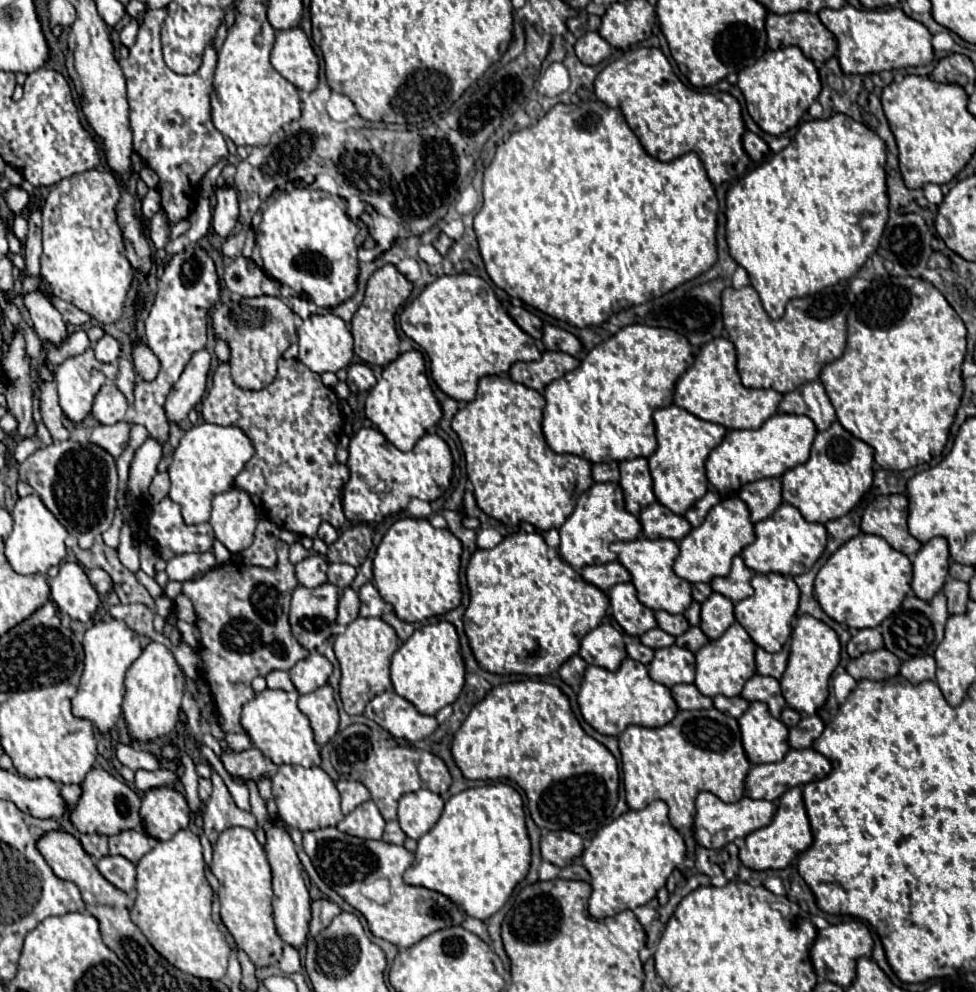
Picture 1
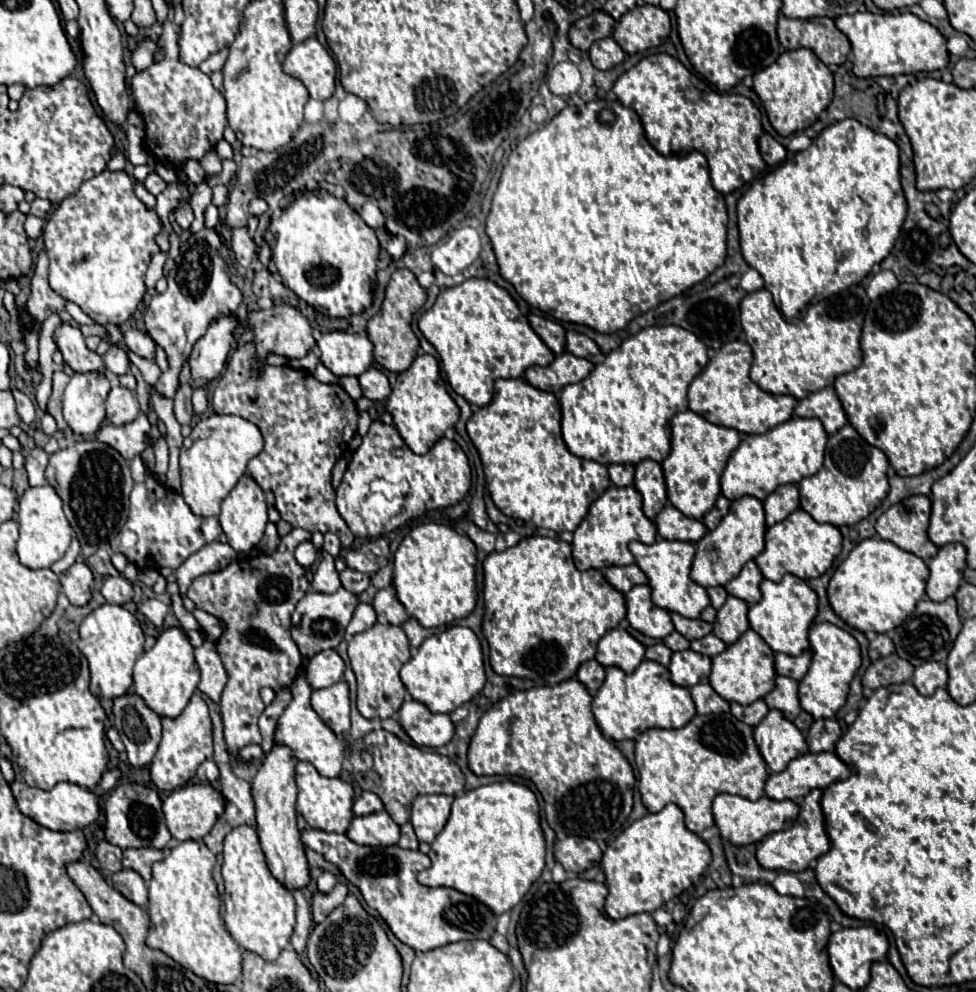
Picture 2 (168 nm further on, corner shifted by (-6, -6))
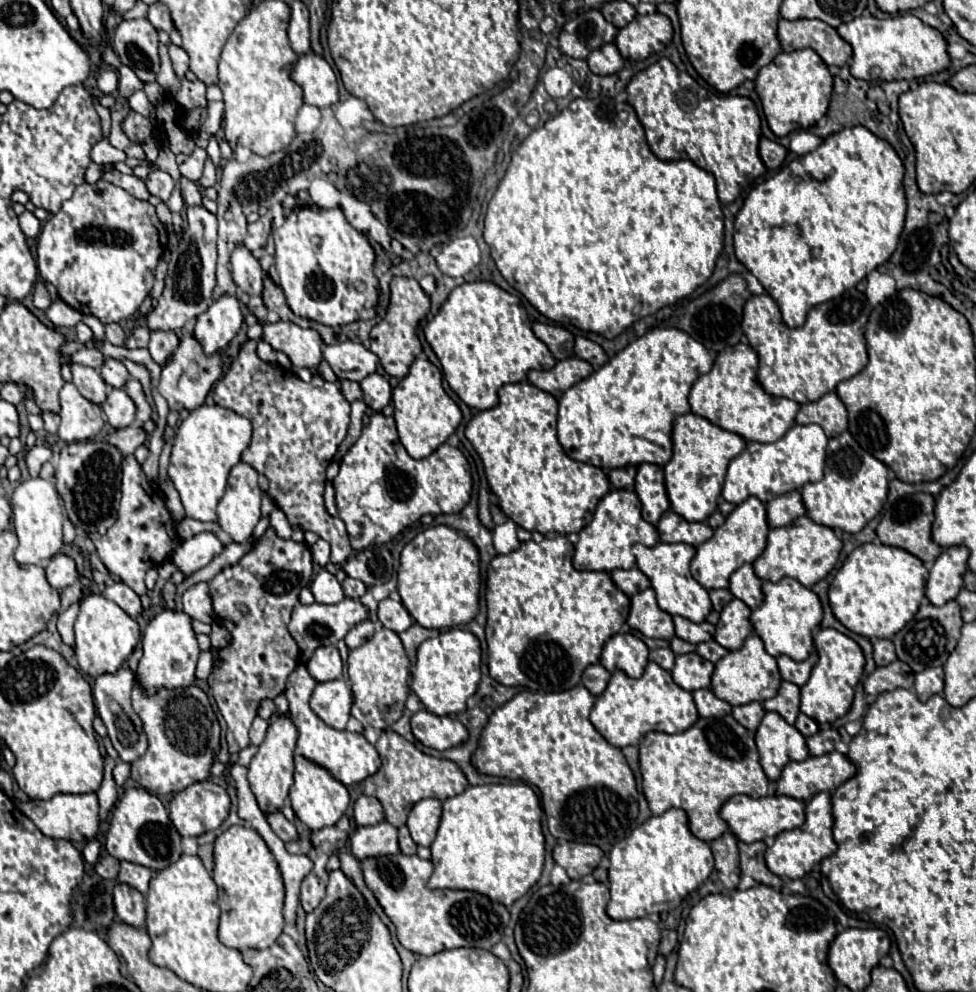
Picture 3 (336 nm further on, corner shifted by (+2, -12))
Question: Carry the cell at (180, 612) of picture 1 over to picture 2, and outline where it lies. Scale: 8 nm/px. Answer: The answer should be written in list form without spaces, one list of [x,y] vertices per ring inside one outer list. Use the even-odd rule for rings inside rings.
[[[195,609],[195,611],[193,611],[193,617],[195,617],[197,623],[201,625],[201,631],[203,631],[205,639],[217,641],[217,639],[221,637],[223,625],[221,625],[221,621],[219,621],[217,617],[213,617],[213,615],[209,615],[207,611],[201,611],[201,609]]]

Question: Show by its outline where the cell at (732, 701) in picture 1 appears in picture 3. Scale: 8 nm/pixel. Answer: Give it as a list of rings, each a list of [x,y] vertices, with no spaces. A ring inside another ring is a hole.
[[[747,703],[747,705],[739,705],[739,707],[733,707],[733,717],[743,725],[747,727],[749,731],[755,731],[763,719],[765,711],[763,711],[763,705],[761,703]]]

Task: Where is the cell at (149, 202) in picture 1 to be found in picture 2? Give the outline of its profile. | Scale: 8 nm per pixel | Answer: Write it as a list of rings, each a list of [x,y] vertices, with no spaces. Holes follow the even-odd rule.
[[[135,183],[135,195],[143,201],[143,205],[147,205],[147,209],[155,209],[155,197],[143,187],[143,183]]]

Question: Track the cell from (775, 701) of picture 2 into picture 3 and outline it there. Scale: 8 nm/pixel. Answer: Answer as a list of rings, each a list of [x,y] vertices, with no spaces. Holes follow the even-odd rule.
[[[783,681],[779,687],[779,693],[767,701],[763,701],[765,711],[779,713],[787,723],[795,723],[799,711],[799,687],[795,683]]]

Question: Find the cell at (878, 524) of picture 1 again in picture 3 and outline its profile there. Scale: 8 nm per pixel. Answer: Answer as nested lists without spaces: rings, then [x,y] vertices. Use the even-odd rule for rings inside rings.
[[[913,493],[907,495],[903,499],[899,499],[891,511],[887,511],[877,527],[877,537],[881,539],[881,543],[885,545],[893,545],[893,547],[901,547],[909,553],[913,553],[915,557],[919,557],[923,563],[931,565],[935,563],[935,559],[941,555],[941,547],[931,539],[931,525],[935,519],[935,497],[929,493]]]

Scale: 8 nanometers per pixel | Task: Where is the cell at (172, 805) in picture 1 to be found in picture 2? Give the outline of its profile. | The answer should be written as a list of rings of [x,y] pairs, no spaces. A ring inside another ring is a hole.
[[[187,785],[187,787],[175,789],[169,797],[163,799],[163,813],[165,813],[167,829],[171,831],[173,839],[199,841],[211,831],[217,817],[223,813],[223,797],[211,785]]]

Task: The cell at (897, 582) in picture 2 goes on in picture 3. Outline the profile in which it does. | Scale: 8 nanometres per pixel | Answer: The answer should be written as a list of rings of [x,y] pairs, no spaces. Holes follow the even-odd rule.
[[[865,543],[857,547],[837,571],[829,587],[829,603],[835,617],[853,633],[871,637],[893,637],[917,613],[925,597],[927,569],[923,561],[905,549]]]

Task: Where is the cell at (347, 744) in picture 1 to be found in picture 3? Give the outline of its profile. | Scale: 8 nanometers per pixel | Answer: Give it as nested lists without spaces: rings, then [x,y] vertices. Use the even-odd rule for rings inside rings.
[[[383,731],[377,741],[377,751],[381,755],[381,769],[363,781],[363,793],[377,797],[385,809],[385,819],[393,827],[401,827],[407,821],[407,815],[411,807],[425,799],[435,797],[439,801],[445,801],[447,797],[455,797],[467,789],[467,777],[463,775],[461,767],[449,759],[437,759],[431,755],[425,755],[419,751],[413,743],[409,743],[405,737],[401,737],[395,731]]]

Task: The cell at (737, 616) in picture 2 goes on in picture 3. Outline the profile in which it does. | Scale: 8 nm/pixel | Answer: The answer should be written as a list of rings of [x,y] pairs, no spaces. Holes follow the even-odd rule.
[[[733,599],[721,611],[715,641],[729,651],[739,649],[747,639],[747,635],[753,633],[749,617],[751,617],[751,609],[741,599]]]

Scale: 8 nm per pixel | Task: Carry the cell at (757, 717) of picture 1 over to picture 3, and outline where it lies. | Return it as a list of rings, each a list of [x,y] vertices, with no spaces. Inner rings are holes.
[[[767,713],[763,717],[755,743],[759,747],[763,771],[771,781],[781,777],[781,771],[789,761],[803,761],[809,757],[805,737],[779,713]]]

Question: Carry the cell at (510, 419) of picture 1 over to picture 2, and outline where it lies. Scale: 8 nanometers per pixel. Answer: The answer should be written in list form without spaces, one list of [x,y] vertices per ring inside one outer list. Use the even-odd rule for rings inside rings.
[[[497,379],[493,401],[473,413],[473,417],[467,421],[467,433],[479,451],[493,503],[507,517],[533,523],[535,527],[543,527],[555,533],[573,531],[587,515],[589,505],[611,483],[605,465],[575,457],[567,451],[561,439],[561,409],[557,397],[553,393],[531,387],[525,379]]]

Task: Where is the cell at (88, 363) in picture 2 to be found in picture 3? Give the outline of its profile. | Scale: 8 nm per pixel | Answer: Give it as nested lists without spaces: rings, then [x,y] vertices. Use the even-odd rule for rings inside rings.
[[[75,363],[71,365],[71,371],[73,371],[73,383],[77,385],[79,393],[85,399],[97,405],[101,405],[103,399],[107,399],[107,383],[99,375],[99,371],[95,371],[93,367],[83,367]]]

